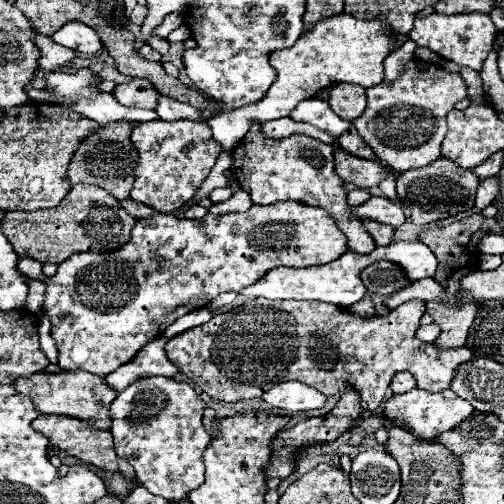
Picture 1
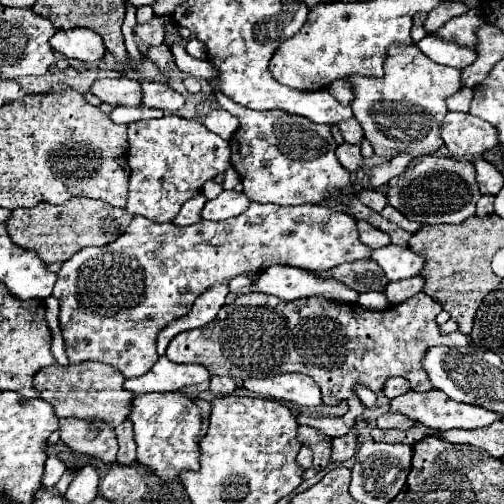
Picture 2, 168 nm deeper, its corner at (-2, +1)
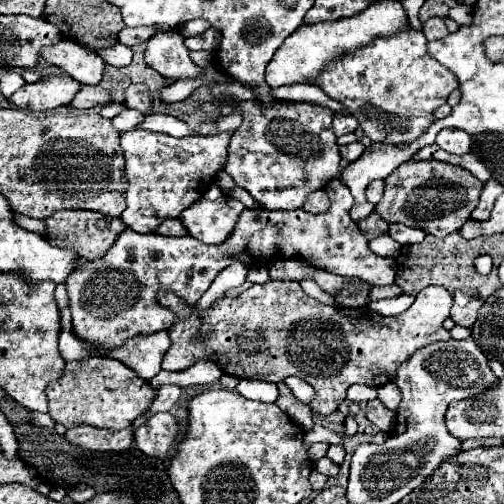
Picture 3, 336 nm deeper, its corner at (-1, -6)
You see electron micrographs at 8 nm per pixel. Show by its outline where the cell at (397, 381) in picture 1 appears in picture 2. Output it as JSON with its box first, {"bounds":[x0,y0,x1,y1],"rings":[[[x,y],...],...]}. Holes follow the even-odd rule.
{"bounds":[382,376,410,400],"rings":[[[402,376],[388,378],[388,380],[386,380],[386,384],[382,386],[382,394],[384,394],[388,400],[392,400],[392,398],[396,398],[396,396],[406,394],[406,390],[410,390],[410,382],[408,382],[406,378],[402,378]]]}

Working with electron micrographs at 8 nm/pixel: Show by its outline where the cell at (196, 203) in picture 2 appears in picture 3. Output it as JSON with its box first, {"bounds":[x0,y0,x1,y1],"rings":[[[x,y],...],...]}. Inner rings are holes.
{"bounds":[157,219,187,237],"rings":[[[167,219],[165,223],[161,223],[161,227],[157,227],[157,233],[161,235],[175,235],[175,237],[183,237],[187,235],[185,231],[185,225],[181,223],[181,219]]]}

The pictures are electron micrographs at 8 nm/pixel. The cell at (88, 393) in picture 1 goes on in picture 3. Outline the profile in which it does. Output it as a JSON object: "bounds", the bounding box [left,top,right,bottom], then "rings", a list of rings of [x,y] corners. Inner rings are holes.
{"bounds":[45,357,155,429],"rings":[[[91,357],[69,363],[59,379],[45,389],[49,399],[49,415],[65,425],[93,425],[105,429],[127,429],[133,419],[145,413],[155,399],[155,389],[137,377],[135,371],[111,357]]]}

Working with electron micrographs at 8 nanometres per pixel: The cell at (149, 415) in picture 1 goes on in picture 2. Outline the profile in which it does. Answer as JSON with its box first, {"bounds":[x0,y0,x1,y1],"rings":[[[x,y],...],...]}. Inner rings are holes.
{"bounds":[130,392,200,480],"rings":[[[154,392],[136,396],[132,402],[130,420],[134,422],[134,438],[138,444],[138,460],[164,480],[174,480],[184,470],[198,470],[198,434],[200,434],[200,408],[182,394]]]}

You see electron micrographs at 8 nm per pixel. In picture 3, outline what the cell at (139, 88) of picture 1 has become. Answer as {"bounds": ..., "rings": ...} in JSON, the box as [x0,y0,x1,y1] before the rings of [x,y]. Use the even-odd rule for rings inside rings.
{"bounds":[71,85,115,109],"rings":[[[83,85],[79,93],[75,95],[75,99],[71,101],[75,109],[91,109],[97,105],[107,105],[107,103],[115,103],[115,101],[113,101],[113,95],[105,91],[101,85]]]}

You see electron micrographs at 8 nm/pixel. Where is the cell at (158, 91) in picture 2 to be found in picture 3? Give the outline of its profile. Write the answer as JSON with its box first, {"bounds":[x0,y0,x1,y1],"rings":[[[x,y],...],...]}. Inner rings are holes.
{"bounds":[125,83,153,113],"rings":[[[135,83],[129,85],[125,91],[125,107],[129,109],[137,109],[141,113],[151,113],[153,109],[153,99],[149,95],[149,87],[145,83]]]}

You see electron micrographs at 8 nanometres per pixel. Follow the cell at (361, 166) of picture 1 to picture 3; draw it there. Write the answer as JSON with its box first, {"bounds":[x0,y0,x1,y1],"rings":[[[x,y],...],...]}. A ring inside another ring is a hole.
{"bounds":[339,141,365,163],"rings":[[[355,141],[355,143],[351,143],[351,145],[339,147],[339,151],[341,151],[341,157],[343,157],[347,163],[353,163],[353,161],[357,161],[357,159],[363,155],[365,147],[363,147],[363,143]]]}

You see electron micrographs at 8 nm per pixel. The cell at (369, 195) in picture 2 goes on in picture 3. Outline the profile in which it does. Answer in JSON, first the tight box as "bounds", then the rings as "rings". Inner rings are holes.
{"bounds":[357,211,389,239],"rings":[[[373,211],[369,217],[361,219],[361,223],[357,223],[357,225],[359,225],[361,233],[363,233],[367,239],[375,239],[375,237],[379,237],[379,235],[385,235],[387,229],[389,229],[389,223],[383,221],[375,211]]]}

